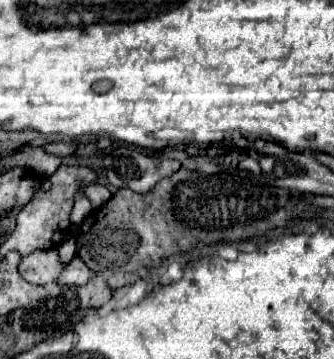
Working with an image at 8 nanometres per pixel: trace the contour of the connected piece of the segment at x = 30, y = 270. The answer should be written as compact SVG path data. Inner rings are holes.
M52 248L44 252L32 252L32 256L22 256L20 260L20 274L32 284L56 282L62 268L64 266L58 262L58 254Z

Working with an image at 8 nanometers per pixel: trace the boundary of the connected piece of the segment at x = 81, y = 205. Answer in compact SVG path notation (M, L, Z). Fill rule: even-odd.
M76 194L76 206L72 210L72 226L80 226L82 220L90 214L92 204L84 194Z

